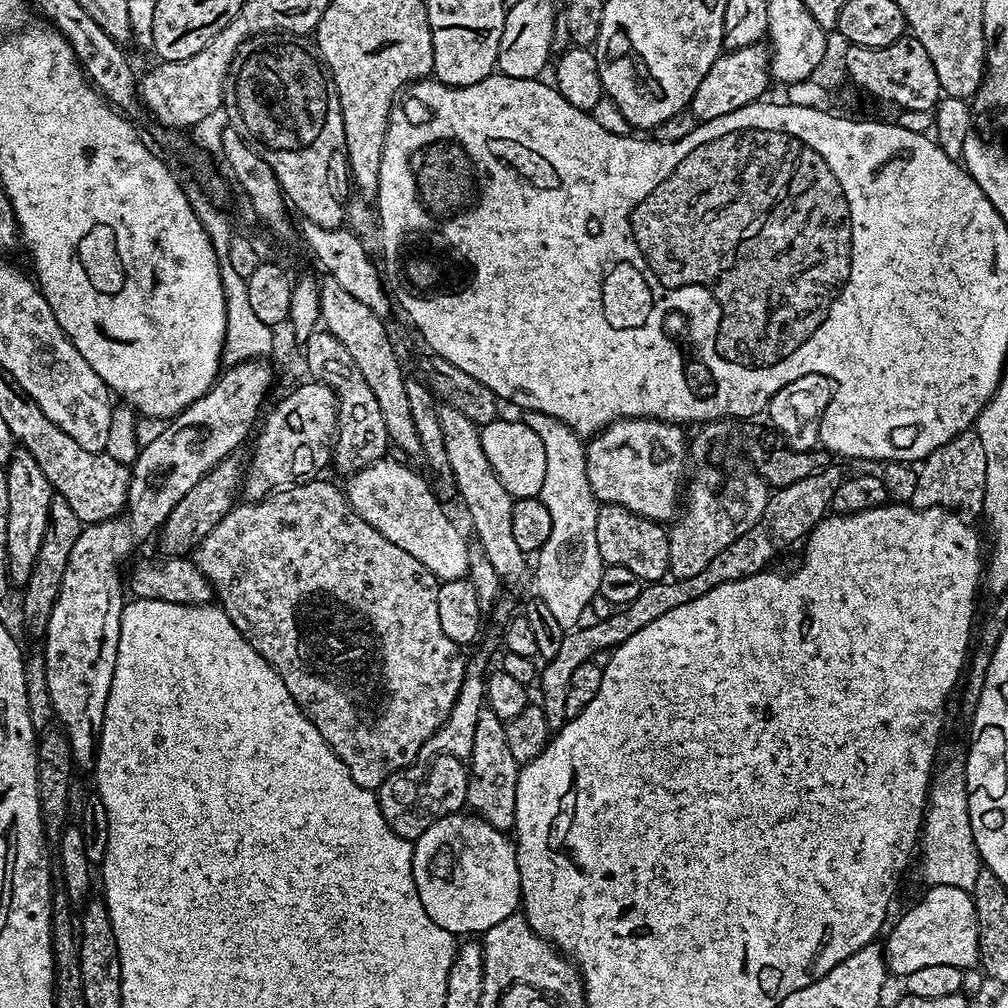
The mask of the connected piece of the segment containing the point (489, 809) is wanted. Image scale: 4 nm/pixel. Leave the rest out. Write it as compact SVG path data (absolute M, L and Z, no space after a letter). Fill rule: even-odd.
M486 706L478 714L478 724L474 726L474 748L468 767L467 807L499 832L508 834L516 826L514 802L518 802L518 774L521 765L510 755L504 726L505 721L500 720L498 714Z

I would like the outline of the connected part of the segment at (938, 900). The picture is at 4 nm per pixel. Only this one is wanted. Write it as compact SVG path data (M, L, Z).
M933 884L927 889L928 893L893 926L889 927L888 941L883 941L882 951L884 963L888 965L889 973L893 977L903 978L914 974L914 970L925 966L958 966L965 970L972 970L980 962L980 931L978 918L974 910L972 893L969 889L945 884Z

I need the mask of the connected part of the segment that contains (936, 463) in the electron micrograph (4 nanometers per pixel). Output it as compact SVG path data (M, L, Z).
M975 430L958 434L946 446L938 446L918 468L918 490L914 490L914 498L910 502L913 508L951 508L960 514L980 512L984 506L986 490L986 450L982 450L982 438L978 438Z

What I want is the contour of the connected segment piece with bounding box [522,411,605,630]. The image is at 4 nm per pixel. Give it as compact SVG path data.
M525 411L522 420L523 423L535 427L538 438L542 438L542 447L546 450L546 478L540 483L538 495L546 506L546 510L550 510L550 522L552 523L550 538L546 542L546 546L542 546L534 556L535 595L544 603L546 610L550 614L554 614L558 626L571 630L585 619L583 616L584 611L588 608L588 603L592 599L595 601L600 591L600 579L605 562L598 554L598 538L594 535L600 504L590 486L590 478L586 478L586 456L584 454L586 444L581 436L574 430L570 430L558 418L550 418L550 414Z

